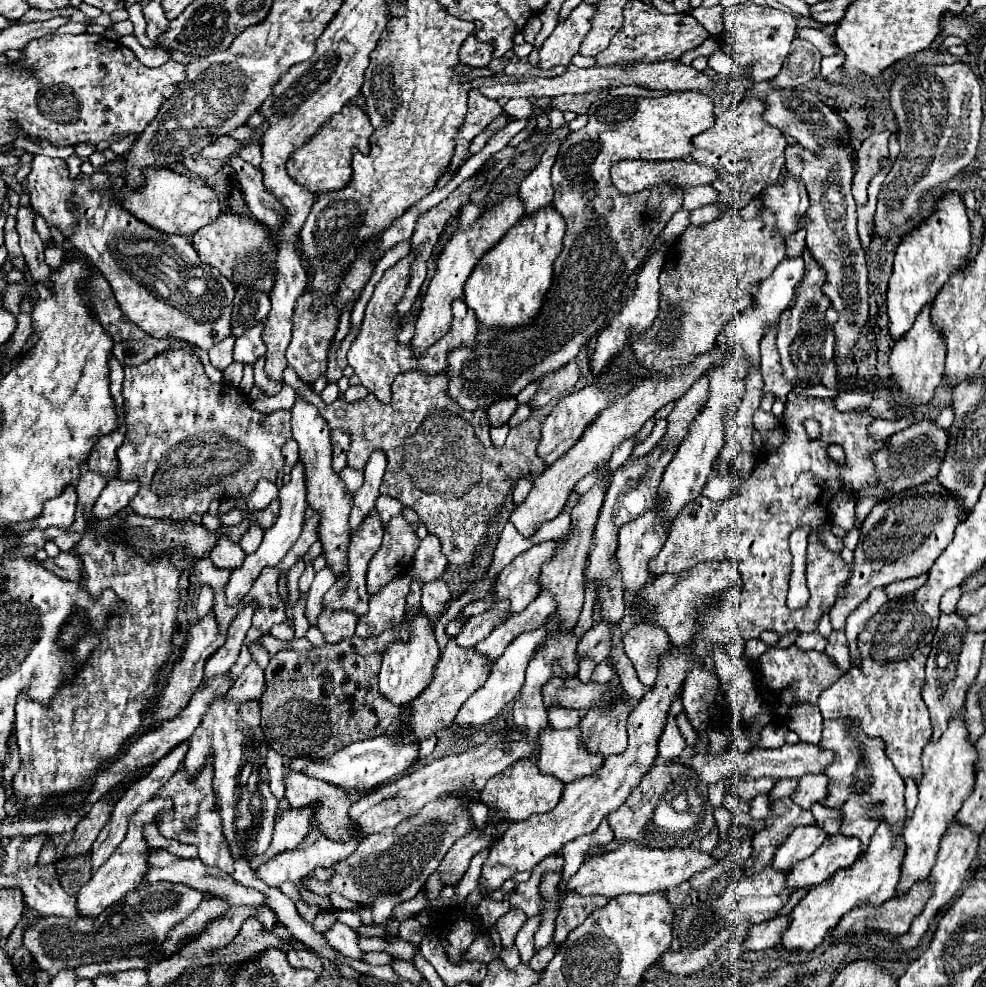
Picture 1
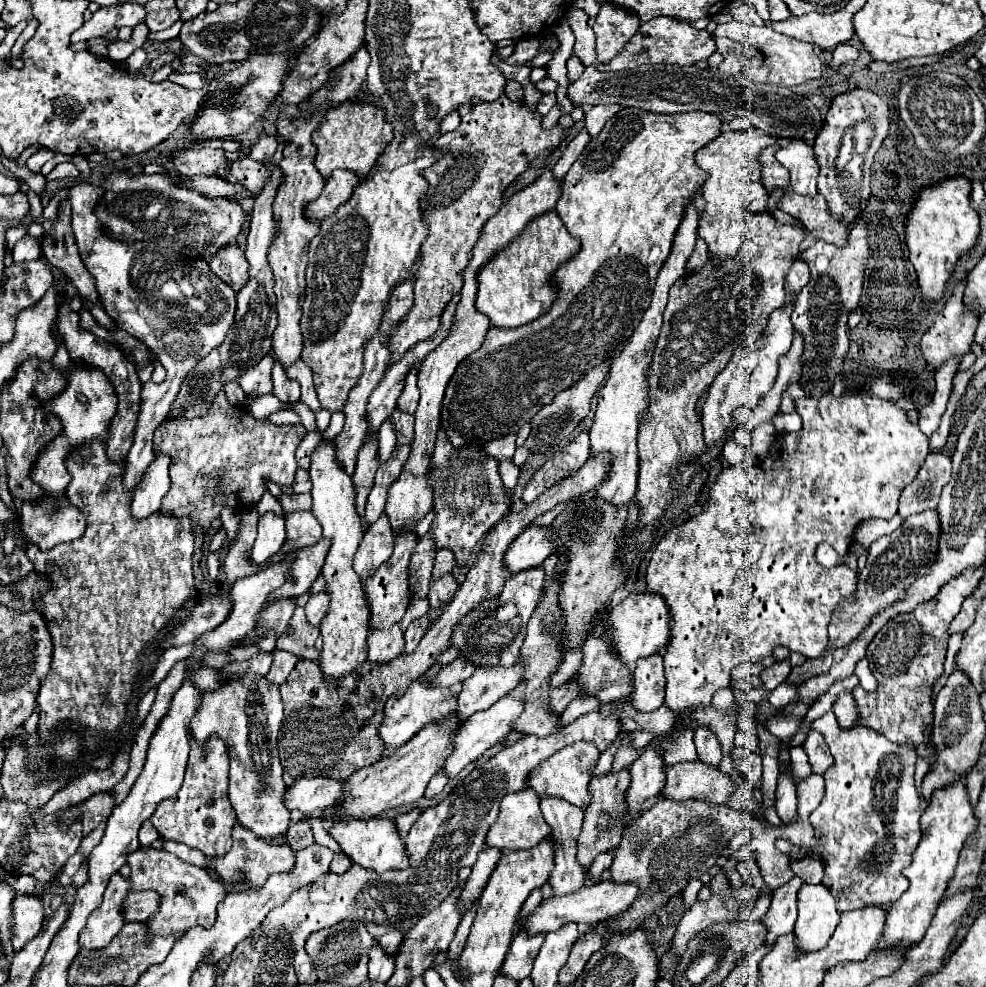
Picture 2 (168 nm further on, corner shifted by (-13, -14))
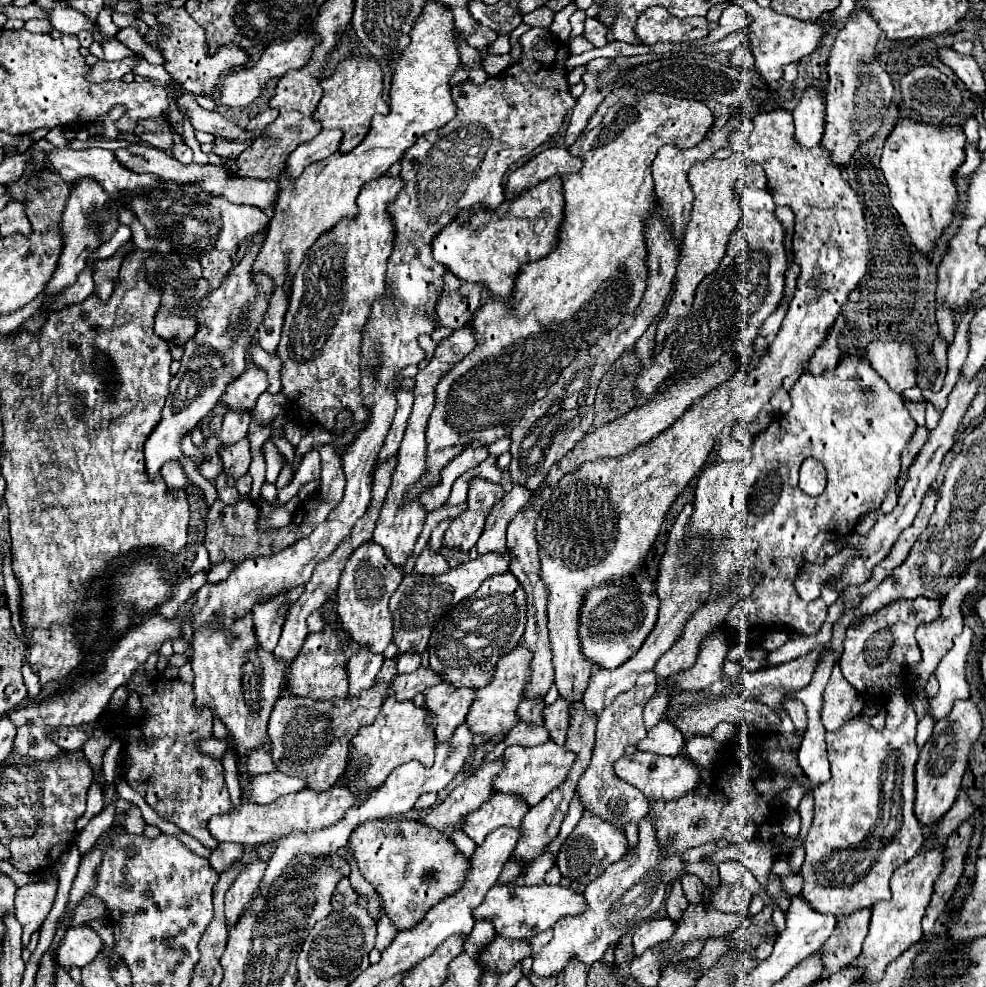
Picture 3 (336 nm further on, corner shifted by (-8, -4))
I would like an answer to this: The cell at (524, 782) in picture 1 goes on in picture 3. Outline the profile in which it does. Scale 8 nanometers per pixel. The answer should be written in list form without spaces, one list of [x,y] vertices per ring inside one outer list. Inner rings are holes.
[[[496,792],[478,810],[466,816],[462,830],[468,838],[472,838],[480,846],[486,834],[490,834],[500,826],[520,828],[526,812],[528,810],[524,808],[524,804],[520,804],[520,800],[516,800],[516,796],[500,796]]]

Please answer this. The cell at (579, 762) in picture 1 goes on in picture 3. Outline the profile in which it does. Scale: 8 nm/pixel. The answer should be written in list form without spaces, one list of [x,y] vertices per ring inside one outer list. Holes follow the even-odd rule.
[[[552,740],[538,744],[538,746],[508,746],[504,750],[504,768],[500,774],[494,776],[492,786],[496,792],[520,796],[520,800],[532,808],[536,806],[552,788],[560,786],[564,776],[568,776],[568,768],[572,766],[572,752],[566,752],[562,746],[554,744]]]

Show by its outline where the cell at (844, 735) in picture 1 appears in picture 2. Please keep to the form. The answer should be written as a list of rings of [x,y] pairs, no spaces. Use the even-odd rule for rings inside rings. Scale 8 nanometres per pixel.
[[[833,710],[813,720],[811,729],[825,736],[827,746],[835,758],[833,766],[823,774],[825,798],[809,816],[813,826],[821,830],[821,842],[811,848],[811,852],[821,856],[825,862],[823,882],[833,888],[833,894],[839,896],[837,908],[841,912],[857,910],[869,904],[889,908],[889,904],[893,904],[909,888],[909,880],[901,870],[909,866],[911,854],[921,840],[919,820],[923,814],[923,802],[913,784],[917,752],[911,744],[893,744],[883,734],[865,726],[843,730],[839,728]]]

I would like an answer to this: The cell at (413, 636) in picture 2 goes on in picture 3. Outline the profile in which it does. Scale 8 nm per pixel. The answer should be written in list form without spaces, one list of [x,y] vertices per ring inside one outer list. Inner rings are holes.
[[[388,658],[386,662],[384,662],[384,666],[380,668],[380,672],[376,674],[376,682],[386,682],[386,686],[390,686],[390,682],[394,680],[394,676],[396,676],[396,658]]]

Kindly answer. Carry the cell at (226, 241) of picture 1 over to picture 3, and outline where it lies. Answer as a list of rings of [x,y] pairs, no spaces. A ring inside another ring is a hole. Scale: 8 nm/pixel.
[[[210,252],[202,256],[202,268],[204,268],[204,278],[210,282],[210,288],[216,290],[224,278],[228,276],[230,268],[232,268],[232,260],[228,252]]]

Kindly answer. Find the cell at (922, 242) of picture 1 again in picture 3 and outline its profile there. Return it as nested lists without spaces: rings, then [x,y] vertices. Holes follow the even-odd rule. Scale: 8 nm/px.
[[[900,118],[892,128],[884,150],[880,168],[890,188],[890,202],[898,210],[916,248],[928,252],[940,238],[940,232],[952,222],[958,194],[954,188],[954,172],[964,162],[966,136],[960,126],[934,128],[930,124]]]

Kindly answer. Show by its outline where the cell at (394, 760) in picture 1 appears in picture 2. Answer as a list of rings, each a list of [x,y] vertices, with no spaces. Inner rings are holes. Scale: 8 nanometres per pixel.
[[[301,778],[285,792],[285,806],[289,810],[301,810],[303,814],[321,816],[329,808],[337,806],[345,780],[333,778]]]

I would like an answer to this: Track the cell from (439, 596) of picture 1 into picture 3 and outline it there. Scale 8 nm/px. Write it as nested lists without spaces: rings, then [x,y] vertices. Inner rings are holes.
[[[428,546],[420,552],[420,556],[416,558],[416,564],[414,564],[416,572],[420,574],[444,574],[448,572],[448,562],[444,560],[444,556],[440,552],[434,552],[430,550]]]

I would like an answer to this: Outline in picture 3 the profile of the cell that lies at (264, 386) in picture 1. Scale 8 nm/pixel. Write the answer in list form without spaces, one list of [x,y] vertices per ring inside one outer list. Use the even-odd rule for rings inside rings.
[[[252,346],[250,360],[268,374],[270,386],[268,386],[266,392],[268,394],[278,394],[280,388],[282,388],[282,384],[280,384],[280,360],[276,360],[276,356],[264,352],[260,346]]]

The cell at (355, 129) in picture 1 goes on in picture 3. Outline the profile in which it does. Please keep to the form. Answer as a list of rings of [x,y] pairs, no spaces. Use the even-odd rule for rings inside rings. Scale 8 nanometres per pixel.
[[[348,56],[338,62],[332,76],[320,82],[320,86],[324,88],[324,96],[314,112],[314,120],[318,120],[322,128],[340,128],[344,132],[340,152],[350,152],[364,140],[370,130],[370,120],[376,112],[388,114],[388,104],[382,100],[382,80],[384,72],[376,58]]]

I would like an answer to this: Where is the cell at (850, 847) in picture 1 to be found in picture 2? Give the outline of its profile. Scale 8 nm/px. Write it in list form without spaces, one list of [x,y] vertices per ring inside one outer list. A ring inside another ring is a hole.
[[[803,884],[799,890],[799,916],[795,936],[799,950],[811,952],[825,946],[837,922],[837,896],[825,884]]]

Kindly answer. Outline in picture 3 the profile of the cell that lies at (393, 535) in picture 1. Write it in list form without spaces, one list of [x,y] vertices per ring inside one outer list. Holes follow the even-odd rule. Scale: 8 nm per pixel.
[[[366,542],[356,548],[340,574],[340,584],[336,590],[336,612],[340,624],[356,644],[368,646],[374,654],[382,654],[392,640],[392,614],[388,612],[388,600],[400,586],[400,580],[402,570],[398,570],[374,542]]]

